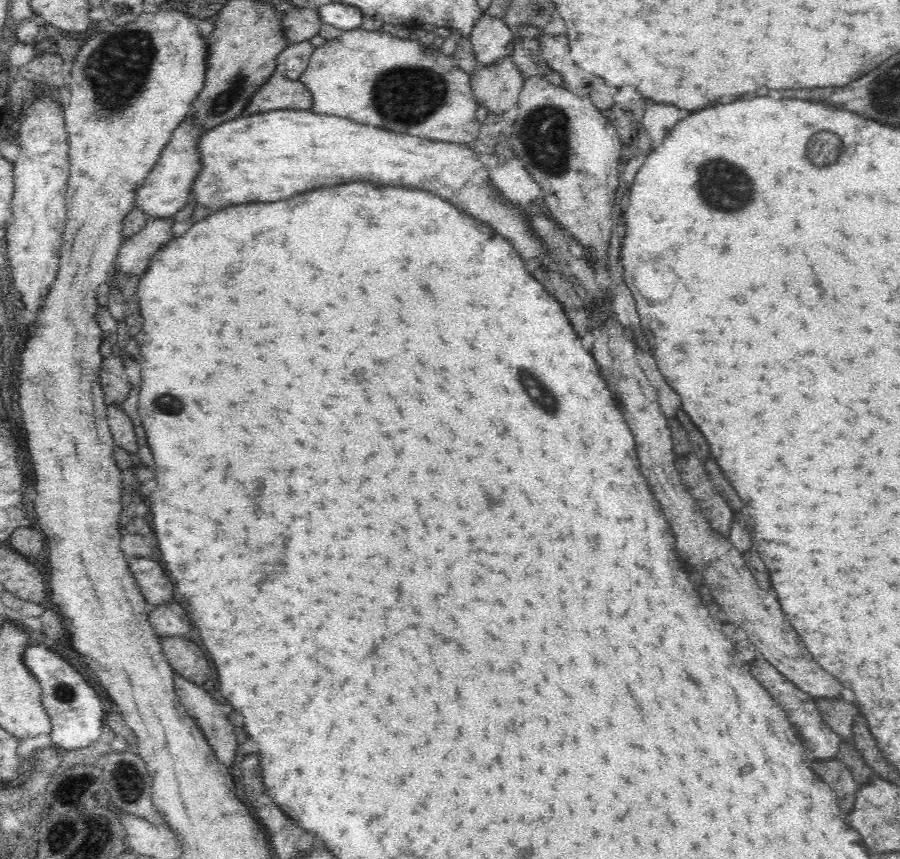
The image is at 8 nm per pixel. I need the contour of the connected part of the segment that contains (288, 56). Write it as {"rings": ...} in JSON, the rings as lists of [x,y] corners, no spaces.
{"rings":[[[308,40],[296,44],[289,44],[276,57],[274,74],[281,74],[290,80],[299,80],[310,62],[314,49]]]}

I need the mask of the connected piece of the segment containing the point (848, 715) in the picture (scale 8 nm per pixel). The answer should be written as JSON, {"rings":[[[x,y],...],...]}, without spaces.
{"rings":[[[842,699],[816,700],[823,720],[839,736],[842,741],[850,741],[854,738],[854,720],[858,716],[858,710],[848,706]]]}

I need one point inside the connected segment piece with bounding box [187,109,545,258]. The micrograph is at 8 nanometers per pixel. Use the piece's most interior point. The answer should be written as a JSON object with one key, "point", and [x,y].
{"point":[270,155]}

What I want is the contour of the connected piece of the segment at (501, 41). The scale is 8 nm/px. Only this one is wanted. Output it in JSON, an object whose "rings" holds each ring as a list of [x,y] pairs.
{"rings":[[[484,13],[477,20],[469,39],[478,66],[481,67],[511,54],[515,33],[513,28],[504,22],[504,18]]]}

